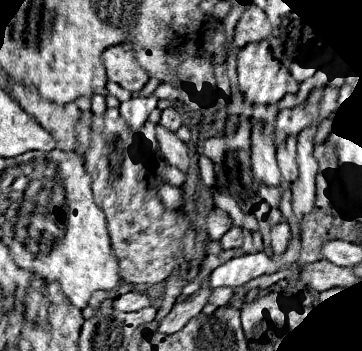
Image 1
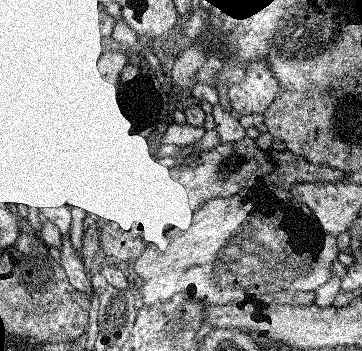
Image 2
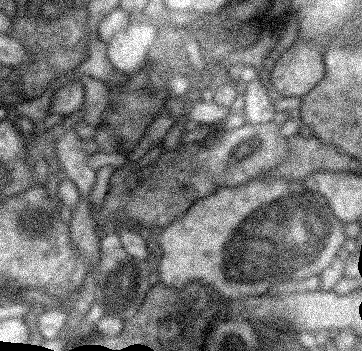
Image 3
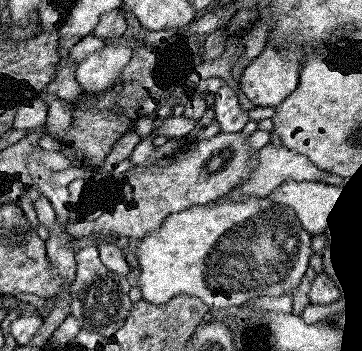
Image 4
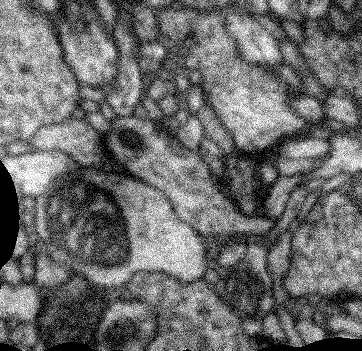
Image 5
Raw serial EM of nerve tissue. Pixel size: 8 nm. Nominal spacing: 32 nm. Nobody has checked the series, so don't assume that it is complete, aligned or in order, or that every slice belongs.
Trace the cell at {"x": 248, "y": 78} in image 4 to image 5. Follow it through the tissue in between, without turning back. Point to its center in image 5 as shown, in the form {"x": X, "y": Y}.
{"x": 93, "y": 56}

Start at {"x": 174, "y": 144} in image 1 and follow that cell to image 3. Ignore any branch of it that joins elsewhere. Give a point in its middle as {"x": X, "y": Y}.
{"x": 204, "y": 113}

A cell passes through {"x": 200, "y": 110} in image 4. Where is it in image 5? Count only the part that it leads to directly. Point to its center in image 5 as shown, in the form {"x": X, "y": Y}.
{"x": 156, "y": 91}

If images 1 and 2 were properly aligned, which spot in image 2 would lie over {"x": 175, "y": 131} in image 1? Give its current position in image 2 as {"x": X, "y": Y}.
{"x": 186, "y": 121}

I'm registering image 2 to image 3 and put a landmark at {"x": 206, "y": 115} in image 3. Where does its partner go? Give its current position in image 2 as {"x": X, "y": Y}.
{"x": 182, "y": 137}

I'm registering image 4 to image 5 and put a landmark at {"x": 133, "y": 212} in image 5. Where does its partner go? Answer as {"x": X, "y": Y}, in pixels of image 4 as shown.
{"x": 200, "y": 245}

